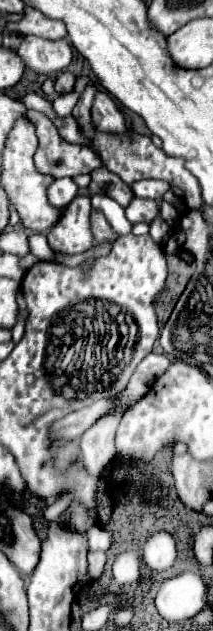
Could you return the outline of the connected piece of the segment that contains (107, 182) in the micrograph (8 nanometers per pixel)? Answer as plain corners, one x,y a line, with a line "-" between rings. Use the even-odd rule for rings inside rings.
97,168
91,172
91,184
87,188
89,196
101,194
101,196
109,196
115,202
119,202
123,208
129,206
129,202
135,198
133,190
129,184
125,184
117,174
113,174
107,168

